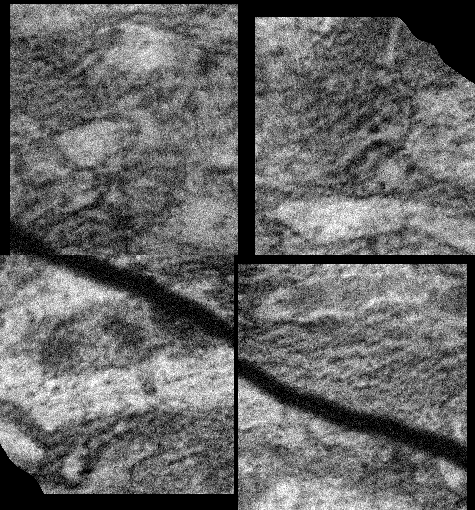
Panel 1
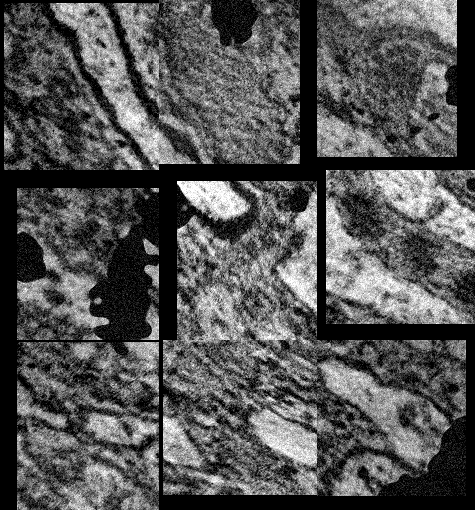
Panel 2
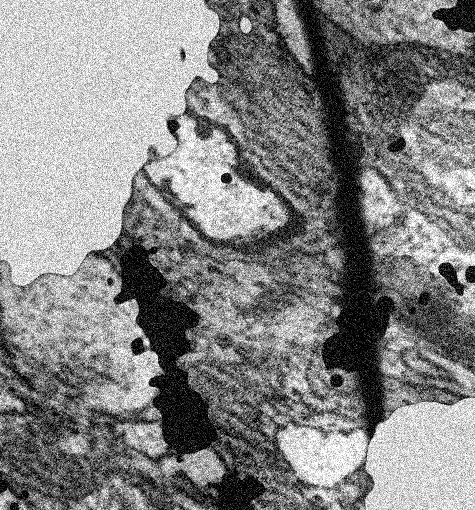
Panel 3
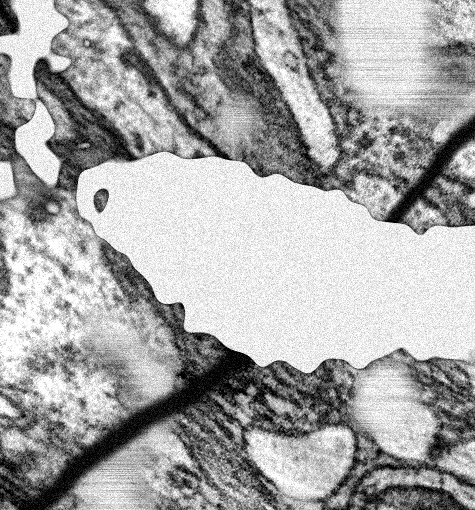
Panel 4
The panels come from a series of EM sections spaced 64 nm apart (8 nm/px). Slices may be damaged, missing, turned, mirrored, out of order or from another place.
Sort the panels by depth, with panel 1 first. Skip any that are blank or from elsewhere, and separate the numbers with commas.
1, 2, 3, 4

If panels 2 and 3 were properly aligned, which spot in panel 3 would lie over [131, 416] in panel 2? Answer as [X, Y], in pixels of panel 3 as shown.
[136, 421]

